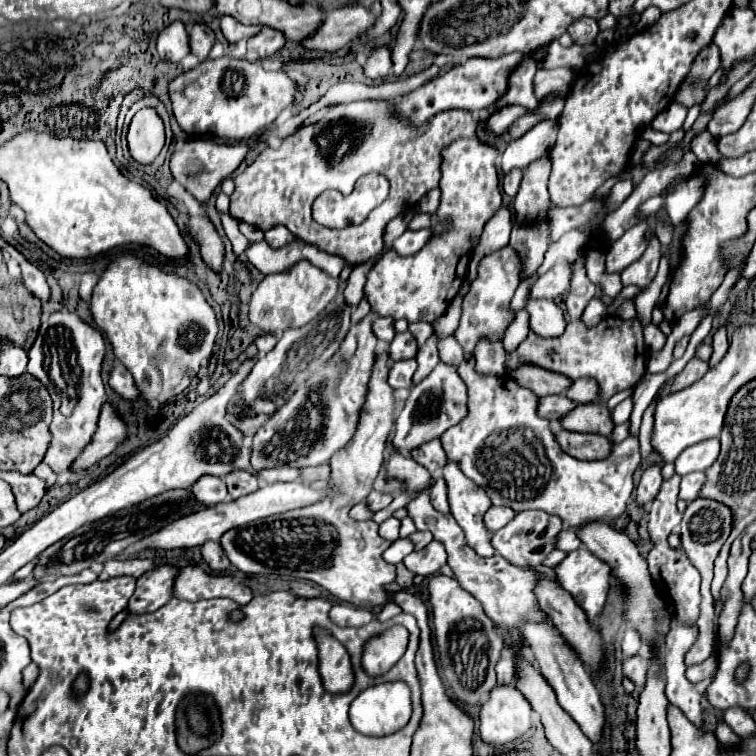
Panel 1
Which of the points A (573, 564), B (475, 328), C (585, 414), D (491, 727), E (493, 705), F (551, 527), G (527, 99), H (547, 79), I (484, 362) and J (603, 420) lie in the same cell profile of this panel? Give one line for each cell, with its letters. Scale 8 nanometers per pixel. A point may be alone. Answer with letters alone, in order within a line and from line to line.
A
B
C J
D E
F
G
H
I

